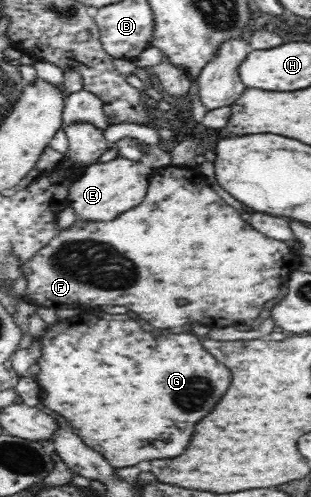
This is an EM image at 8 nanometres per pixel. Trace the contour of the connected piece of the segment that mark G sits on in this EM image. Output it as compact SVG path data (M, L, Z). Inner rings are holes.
M105 312L95 315L83 314L59 320L50 325L47 324L45 334L38 336L38 349L41 356L37 363L41 371L35 375L36 381L43 390L42 404L49 410L63 414L71 422L71 426L75 426L73 431L81 436L81 440L93 450L100 452L114 468L136 465L153 459L175 458L175 456L183 454L183 450L187 448L189 438L193 434L193 426L203 418L203 414L207 414L217 404L217 400L223 396L223 392L227 390L229 380L231 380L231 372L223 364L219 364L219 361L202 347L197 337L189 336L189 334L161 334L161 336L157 336L153 332L143 332L135 320L129 320L123 314L105 314Z

